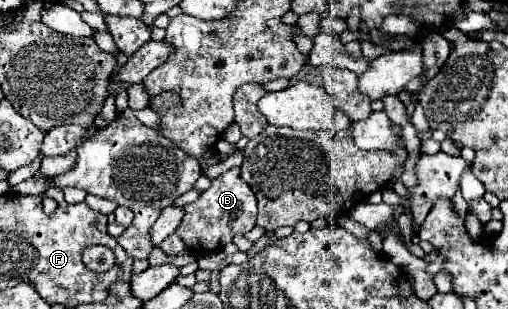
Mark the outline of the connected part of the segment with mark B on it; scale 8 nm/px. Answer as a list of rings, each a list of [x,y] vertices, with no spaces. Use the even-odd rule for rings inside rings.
[[[239,167],[213,179],[211,187],[195,201],[185,207],[185,217],[177,227],[177,235],[185,241],[187,249],[203,254],[206,251],[219,251],[223,245],[231,243],[235,235],[245,235],[255,227],[257,219],[257,199],[251,187],[239,177]]]

